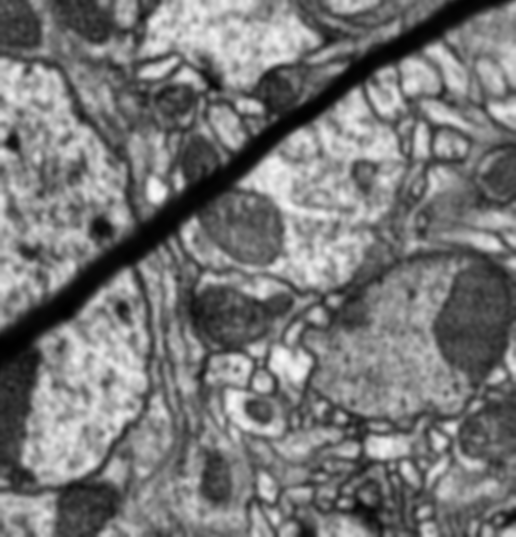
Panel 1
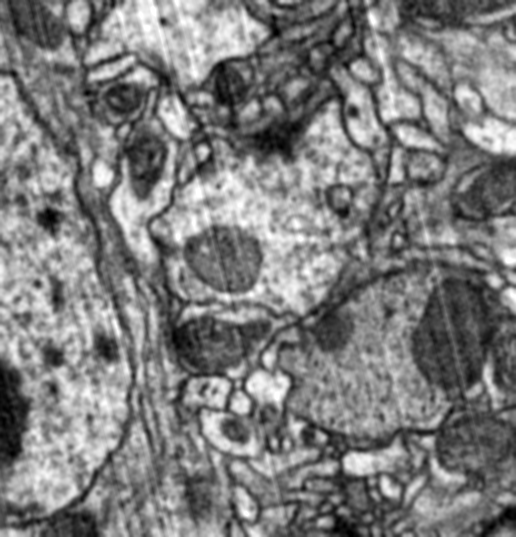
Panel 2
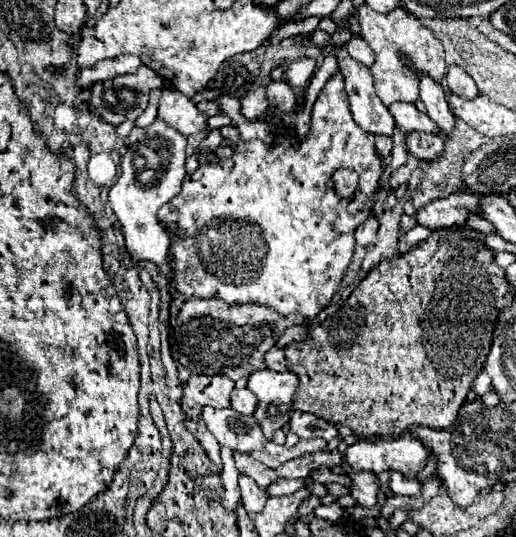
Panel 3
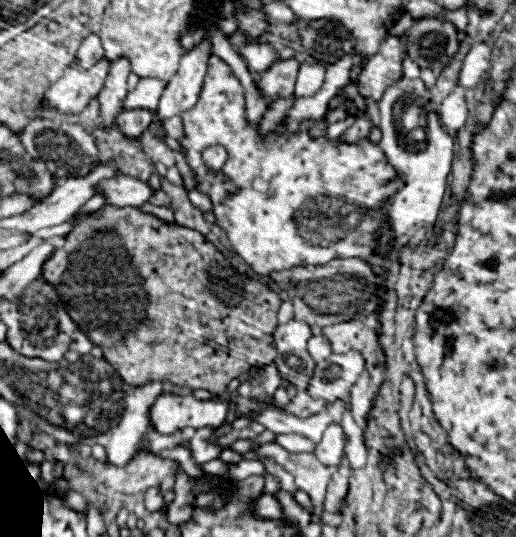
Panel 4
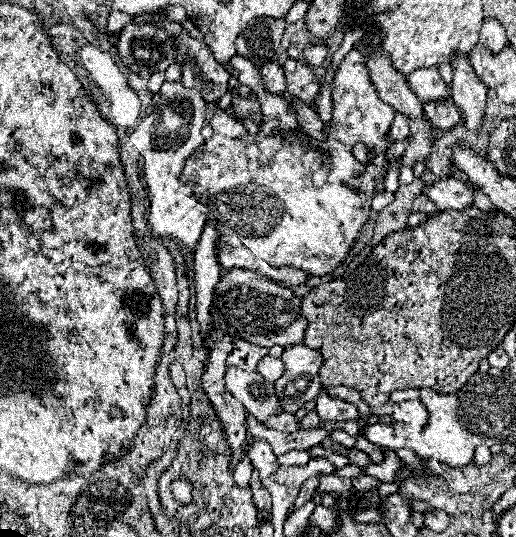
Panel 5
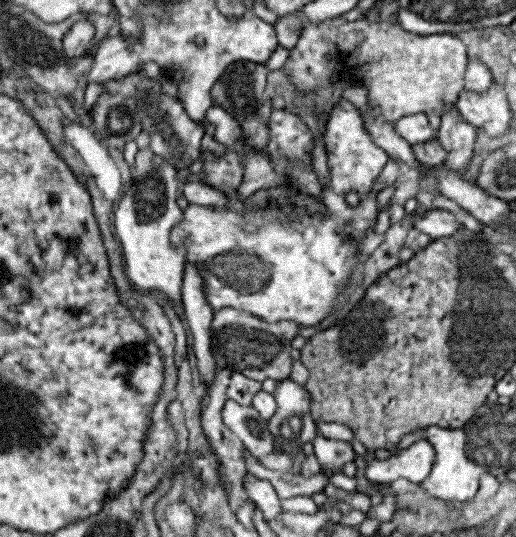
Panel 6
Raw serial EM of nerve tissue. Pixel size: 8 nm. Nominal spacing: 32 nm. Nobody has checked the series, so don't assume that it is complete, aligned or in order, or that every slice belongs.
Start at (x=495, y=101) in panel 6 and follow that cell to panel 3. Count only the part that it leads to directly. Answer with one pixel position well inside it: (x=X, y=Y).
(x=484, y=116)

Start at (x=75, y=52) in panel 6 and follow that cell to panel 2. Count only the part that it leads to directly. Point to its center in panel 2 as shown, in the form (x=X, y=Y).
(x=79, y=13)

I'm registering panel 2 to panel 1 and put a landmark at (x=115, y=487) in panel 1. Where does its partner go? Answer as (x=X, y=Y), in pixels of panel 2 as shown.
(x=97, y=513)

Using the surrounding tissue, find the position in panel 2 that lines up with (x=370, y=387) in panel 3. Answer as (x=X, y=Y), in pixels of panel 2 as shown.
(x=361, y=393)

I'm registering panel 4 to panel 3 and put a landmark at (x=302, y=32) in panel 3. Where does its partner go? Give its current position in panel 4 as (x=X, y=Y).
(x=253, y=14)

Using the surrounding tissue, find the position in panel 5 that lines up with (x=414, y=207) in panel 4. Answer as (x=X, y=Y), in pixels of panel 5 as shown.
(x=180, y=216)

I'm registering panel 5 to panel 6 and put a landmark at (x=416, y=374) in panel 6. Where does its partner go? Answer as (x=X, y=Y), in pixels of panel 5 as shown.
(x=411, y=337)

